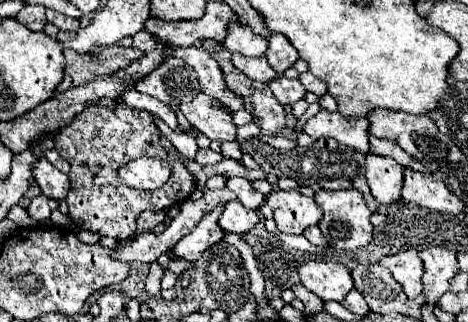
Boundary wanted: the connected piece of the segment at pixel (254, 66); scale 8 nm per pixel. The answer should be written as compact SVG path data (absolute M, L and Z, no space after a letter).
M234 52L232 62L240 72L244 72L248 78L258 80L258 82L270 82L270 80L274 80L278 76L274 70L270 70L270 64L266 62L264 56L248 58L248 56L242 56L242 54Z

